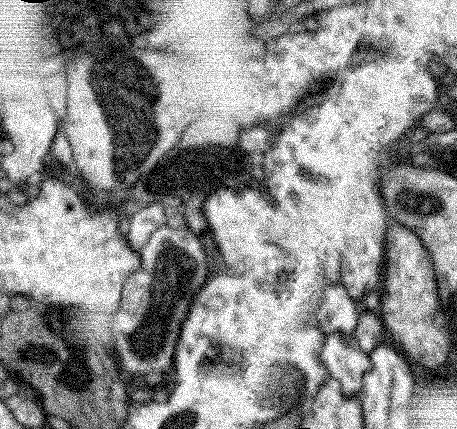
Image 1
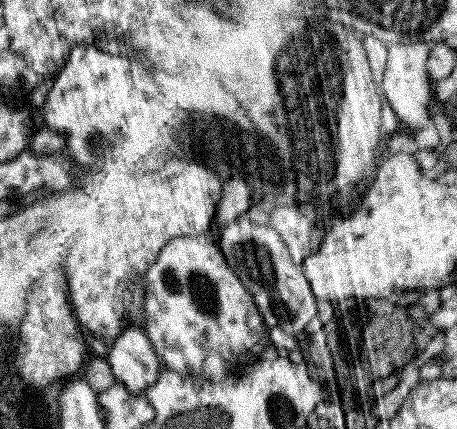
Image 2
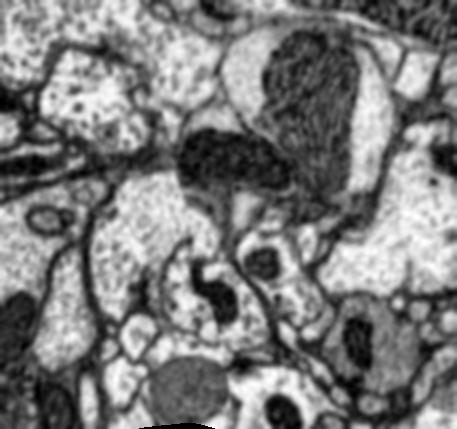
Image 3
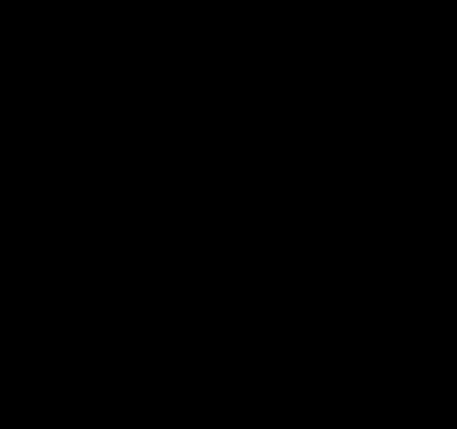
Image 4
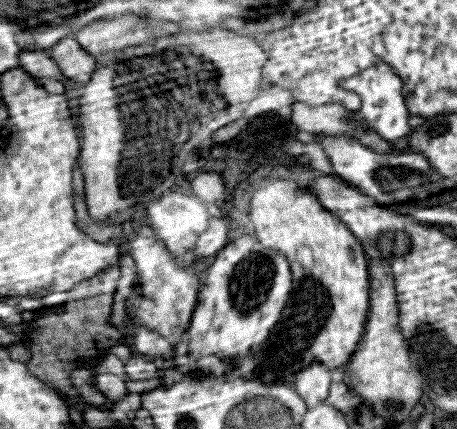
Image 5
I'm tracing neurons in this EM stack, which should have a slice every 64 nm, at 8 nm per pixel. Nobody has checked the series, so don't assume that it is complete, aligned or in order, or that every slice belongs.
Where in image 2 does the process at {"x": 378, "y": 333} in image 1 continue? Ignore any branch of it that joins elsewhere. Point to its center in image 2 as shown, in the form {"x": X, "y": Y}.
{"x": 98, "y": 374}

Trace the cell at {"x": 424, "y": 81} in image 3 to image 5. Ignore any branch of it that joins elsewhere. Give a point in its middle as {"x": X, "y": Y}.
{"x": 75, "y": 64}

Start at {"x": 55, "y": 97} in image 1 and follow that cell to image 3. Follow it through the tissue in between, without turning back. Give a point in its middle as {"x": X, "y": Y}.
{"x": 388, "y": 52}

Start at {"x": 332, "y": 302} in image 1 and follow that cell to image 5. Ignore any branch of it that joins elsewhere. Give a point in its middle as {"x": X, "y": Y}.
{"x": 313, "y": 384}

